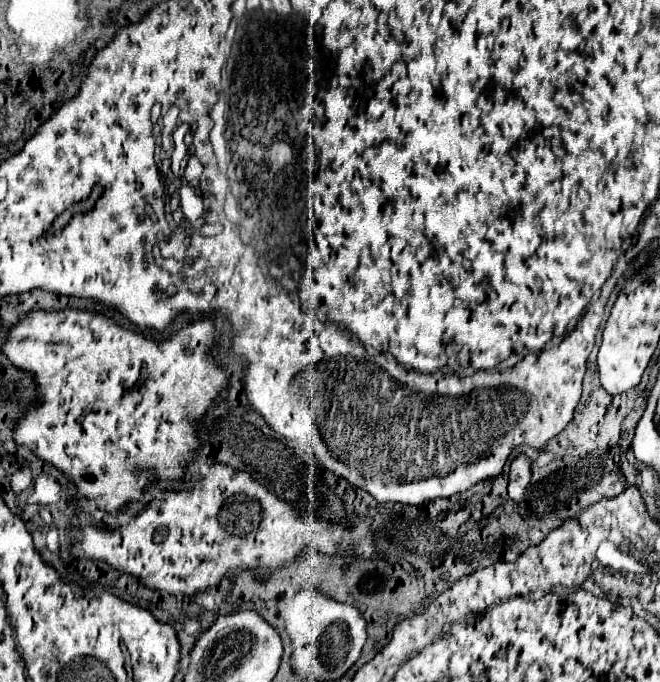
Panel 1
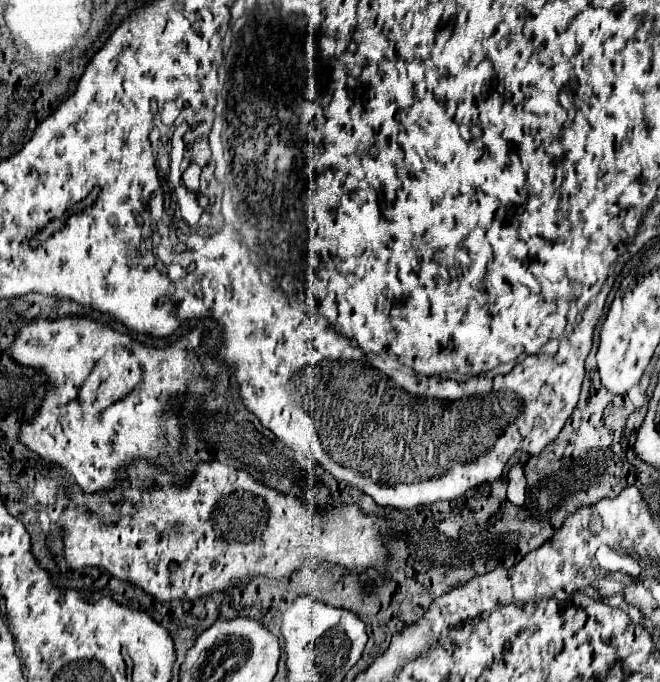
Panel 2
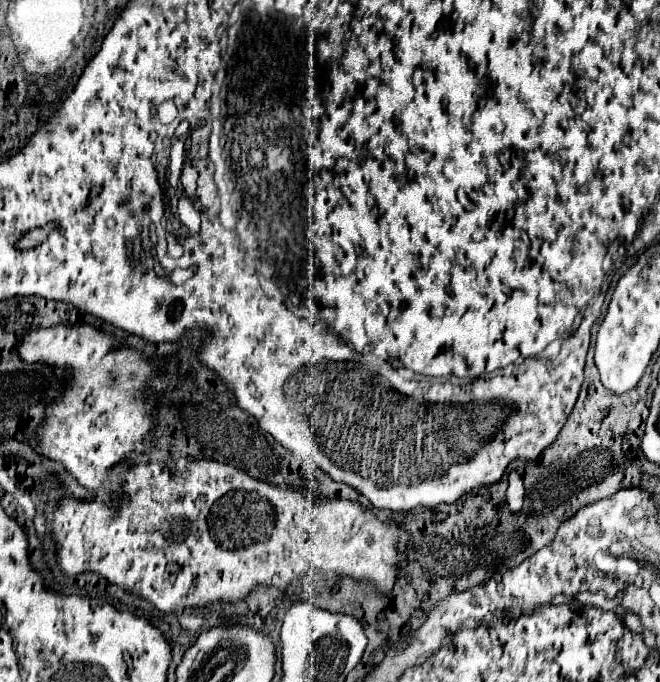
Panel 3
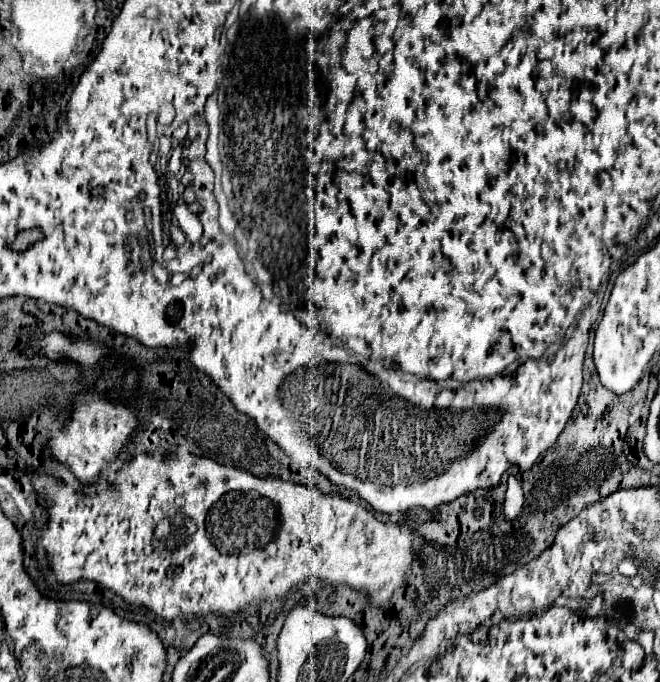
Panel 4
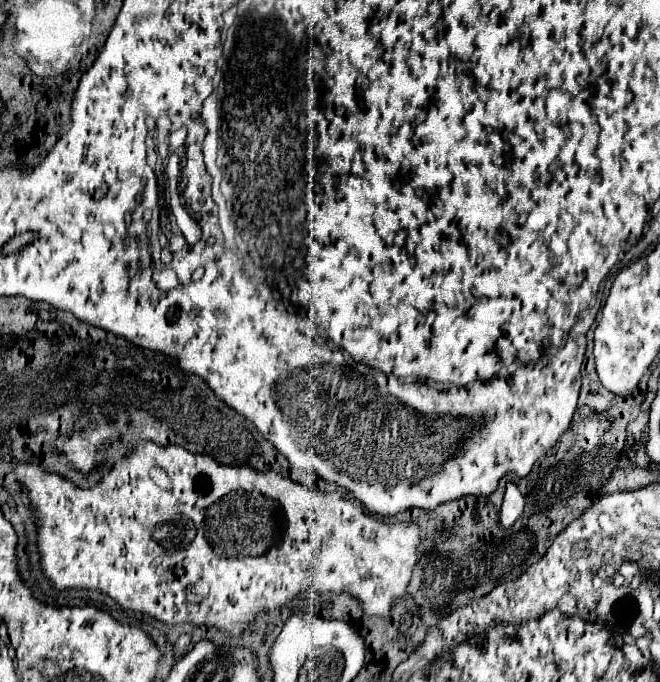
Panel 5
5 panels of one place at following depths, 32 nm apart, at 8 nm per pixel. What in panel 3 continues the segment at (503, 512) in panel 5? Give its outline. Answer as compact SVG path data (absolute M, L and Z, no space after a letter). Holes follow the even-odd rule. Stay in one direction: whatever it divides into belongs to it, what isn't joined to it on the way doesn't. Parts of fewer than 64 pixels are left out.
M510 472L510 476L508 476L508 492L506 492L506 504L508 504L510 512L512 514L520 512L522 502L524 502L524 484L522 484L522 478L520 478L518 472Z

